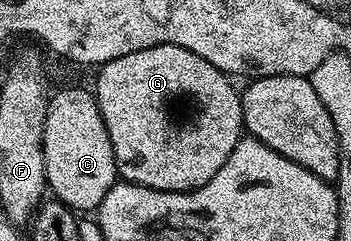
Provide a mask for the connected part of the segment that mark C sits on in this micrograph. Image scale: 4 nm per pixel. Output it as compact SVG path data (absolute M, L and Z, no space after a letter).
M62 88L50 96L44 122L44 170L53 199L86 214L97 209L98 203L119 179L112 154L112 142L104 126L93 91L82 88Z

